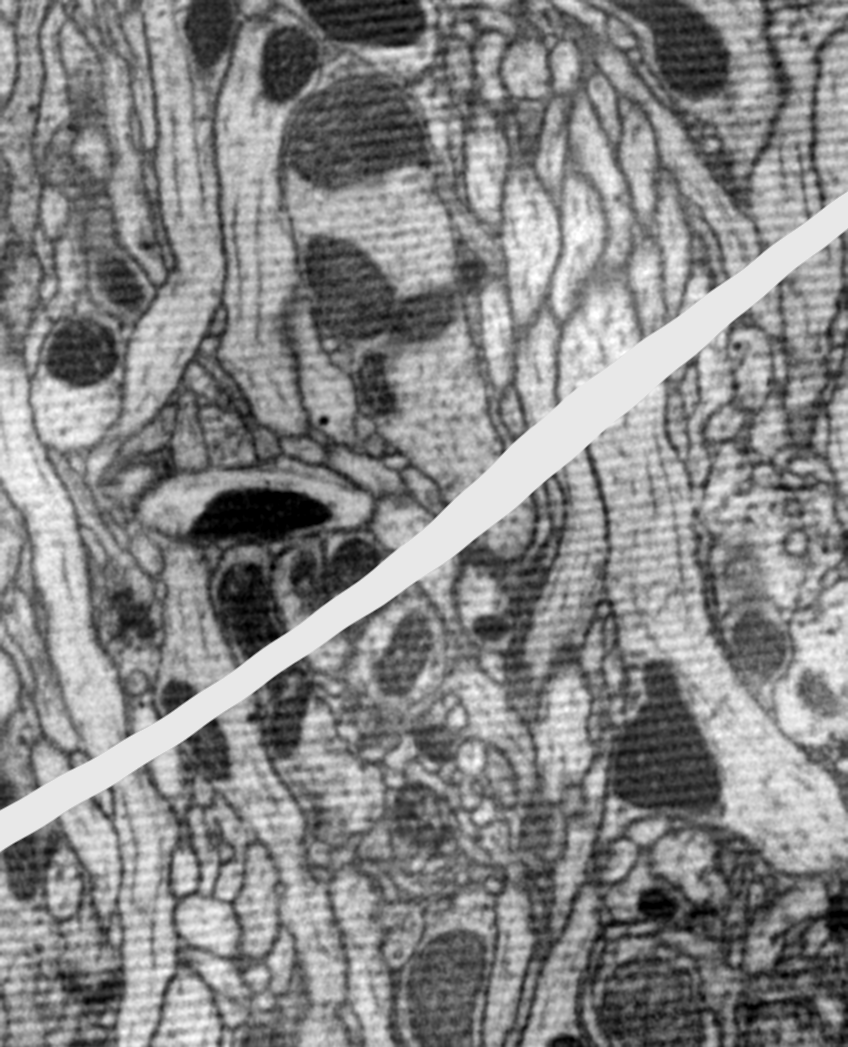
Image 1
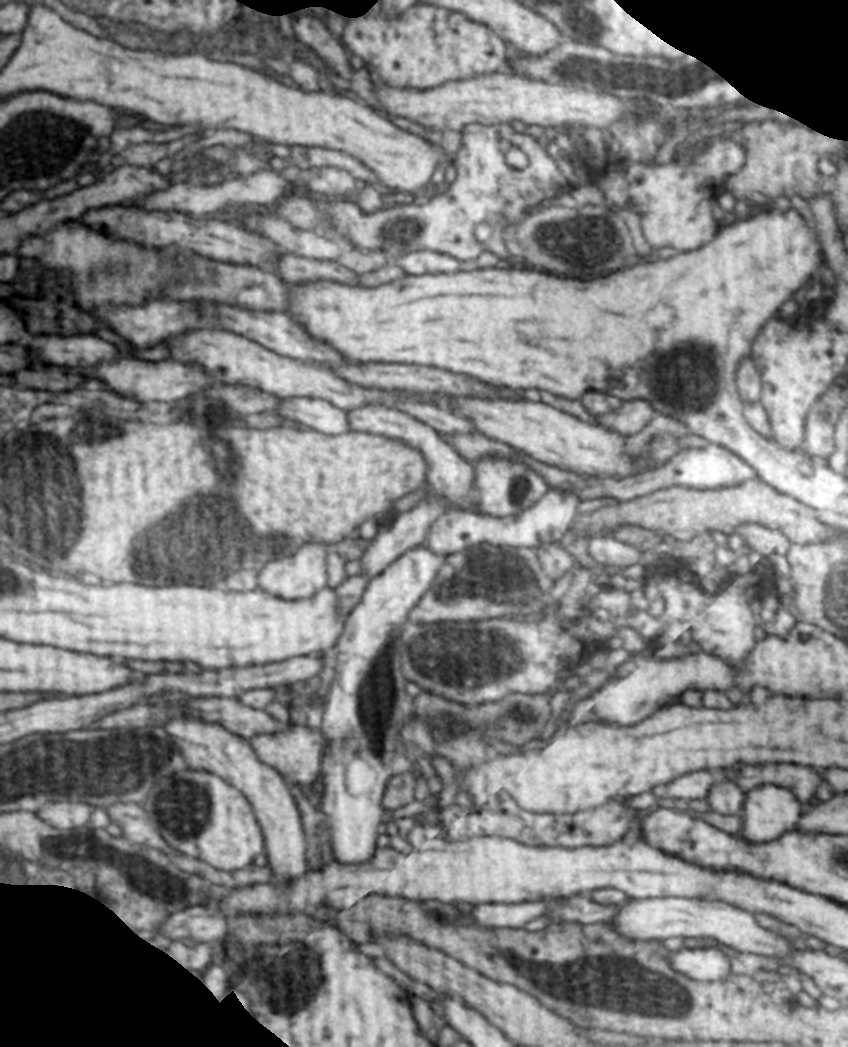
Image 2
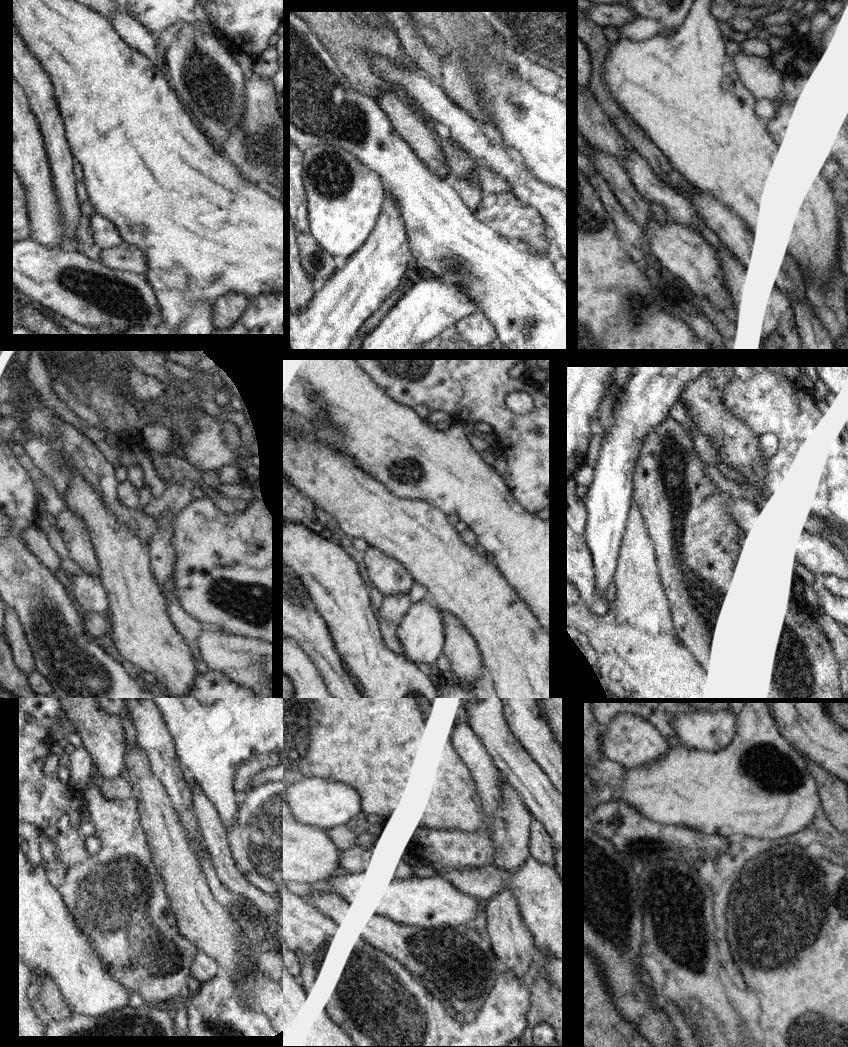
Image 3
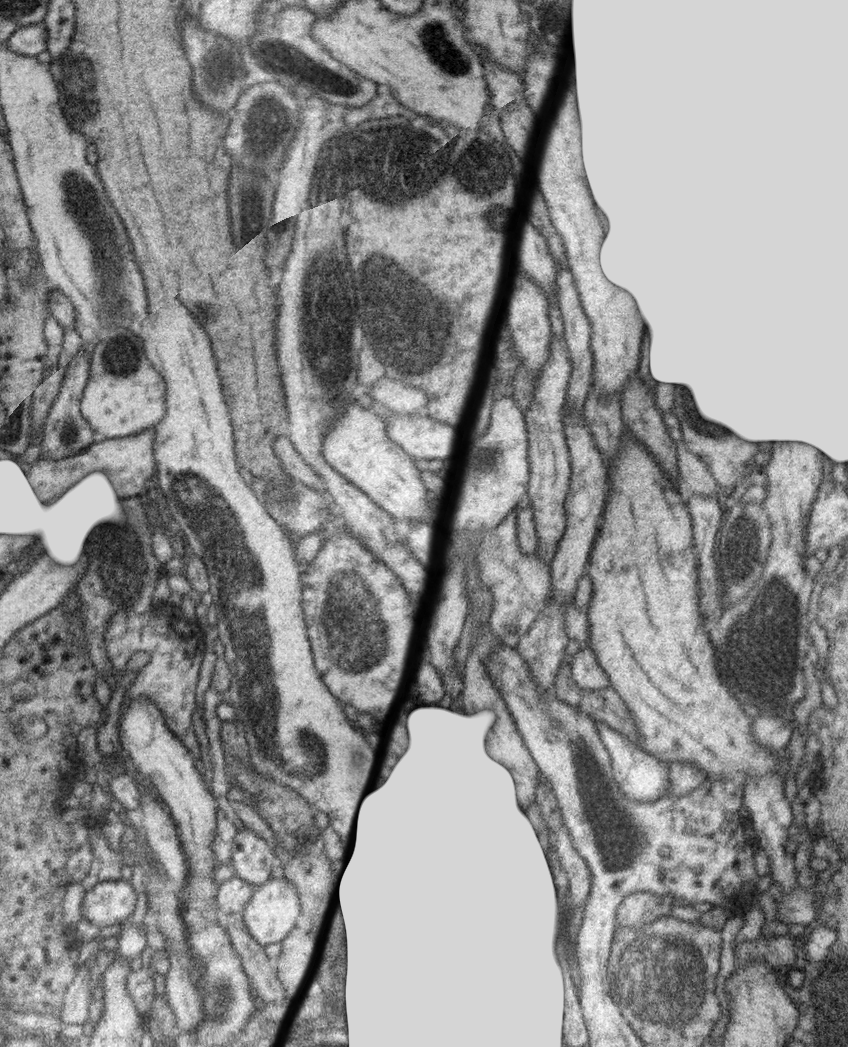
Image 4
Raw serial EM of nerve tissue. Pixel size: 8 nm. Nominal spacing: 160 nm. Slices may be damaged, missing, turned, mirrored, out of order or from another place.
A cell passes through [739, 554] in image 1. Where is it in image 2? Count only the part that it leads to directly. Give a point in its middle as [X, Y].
[486, 187]

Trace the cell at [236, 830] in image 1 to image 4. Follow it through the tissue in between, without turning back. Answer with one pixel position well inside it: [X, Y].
[253, 856]

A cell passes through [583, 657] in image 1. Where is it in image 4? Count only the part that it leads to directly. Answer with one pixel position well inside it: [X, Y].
[605, 705]

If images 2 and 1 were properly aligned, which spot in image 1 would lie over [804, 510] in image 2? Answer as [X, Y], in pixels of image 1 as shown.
[557, 913]

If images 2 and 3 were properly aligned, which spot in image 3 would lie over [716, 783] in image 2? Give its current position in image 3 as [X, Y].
[401, 580]

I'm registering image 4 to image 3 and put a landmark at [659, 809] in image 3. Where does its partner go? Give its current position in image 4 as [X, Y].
[308, 26]

